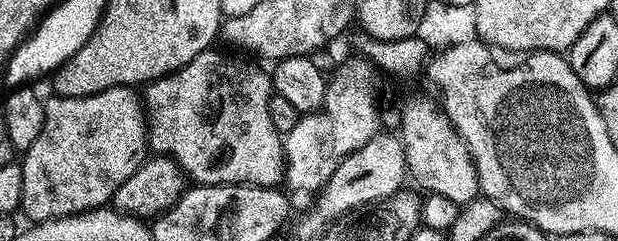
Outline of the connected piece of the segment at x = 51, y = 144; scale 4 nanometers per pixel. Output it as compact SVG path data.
M112 87L103 93L95 93L87 97L63 97L62 95L54 94L52 98L45 99L43 133L39 133L35 145L28 147L23 153L23 158L20 160L21 168L23 169L23 201L21 202L20 214L22 216L26 215L29 218L28 222L30 224L46 223L52 219L62 219L68 215L82 215L85 211L96 211L104 208L112 200L115 189L119 189L119 185L123 185L123 181L127 181L127 177L131 177L131 173L135 173L135 169L139 169L147 158L147 124L145 122L145 113L142 100L134 88Z

